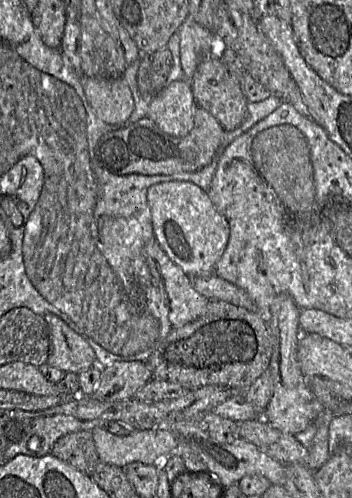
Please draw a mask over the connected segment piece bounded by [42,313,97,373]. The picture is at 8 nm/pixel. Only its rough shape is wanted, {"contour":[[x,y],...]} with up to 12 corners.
{"contour":[[53,313],[49,366],[80,373],[97,365],[94,350]]}

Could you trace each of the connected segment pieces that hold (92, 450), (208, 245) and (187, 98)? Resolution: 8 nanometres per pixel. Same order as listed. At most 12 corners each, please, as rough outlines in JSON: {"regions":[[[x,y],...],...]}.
{"regions":[[[90,431],[60,437],[50,454],[89,476],[100,462]],[[147,191],[154,238],[188,276],[208,276],[230,234],[206,191]],[[177,80],[152,99],[146,117],[184,137],[197,107],[190,82]]]}

